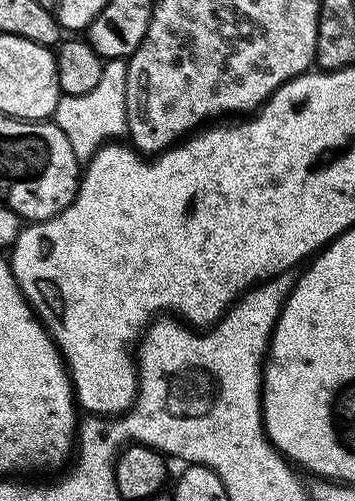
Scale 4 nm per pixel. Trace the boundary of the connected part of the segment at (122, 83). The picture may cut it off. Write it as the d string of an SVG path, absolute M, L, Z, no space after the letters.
M122 59L107 60L103 65L101 82L80 96L60 95L53 122L69 138L73 154L86 162L108 142L127 136L127 66Z

